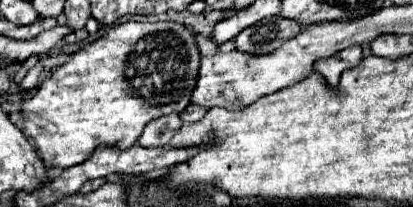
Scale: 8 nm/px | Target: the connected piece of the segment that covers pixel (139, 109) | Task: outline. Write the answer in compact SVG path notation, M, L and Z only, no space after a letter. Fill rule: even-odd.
M133 20L115 24L105 36L85 44L69 54L65 64L53 68L51 76L37 86L33 98L21 100L23 134L35 144L37 154L43 154L47 168L69 168L71 164L81 164L101 144L131 148L147 122L171 112L183 112L191 100L197 70L199 50L193 42L193 32L183 24Z

